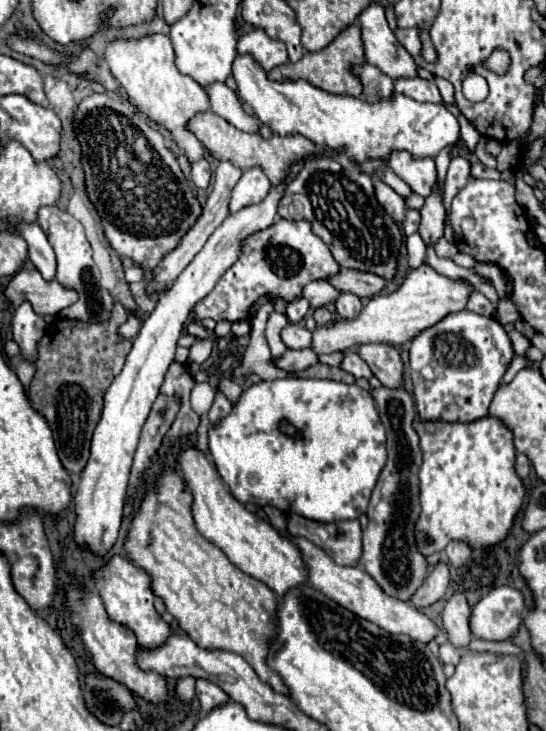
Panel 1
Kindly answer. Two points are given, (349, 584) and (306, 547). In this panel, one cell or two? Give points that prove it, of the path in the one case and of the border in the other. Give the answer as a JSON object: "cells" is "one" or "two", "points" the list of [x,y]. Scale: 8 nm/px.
{"cells":"one","points":[[343,584]]}

